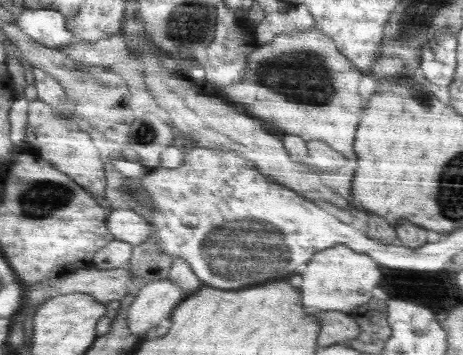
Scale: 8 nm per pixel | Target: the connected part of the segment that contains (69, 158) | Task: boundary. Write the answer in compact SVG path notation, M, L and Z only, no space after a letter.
M36 99L29 103L27 140L26 143L31 149L41 153L41 159L55 164L61 171L67 172L75 178L77 183L86 187L99 198L105 198L107 191L107 171L101 161L101 153L95 147L95 141L91 139L88 132L81 130L79 123L74 117L67 117L65 113L55 111L55 107L43 99Z

